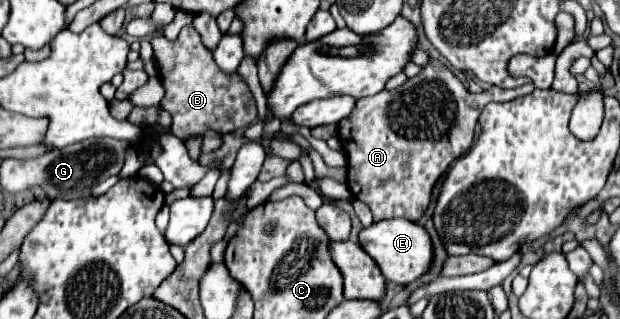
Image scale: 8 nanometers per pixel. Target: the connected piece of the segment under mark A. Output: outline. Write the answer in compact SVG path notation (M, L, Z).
M432 59L418 77L408 79L402 87L394 91L380 91L372 97L360 99L350 117L340 121L338 131L342 147L348 153L348 187L352 195L370 207L374 221L404 217L418 223L432 201L432 189L438 179L446 173L450 163L454 163L472 147L476 121L484 105L488 105L490 101L510 101L528 95L534 89L536 87L528 83L516 89L490 87L482 93L470 93L446 65Z

